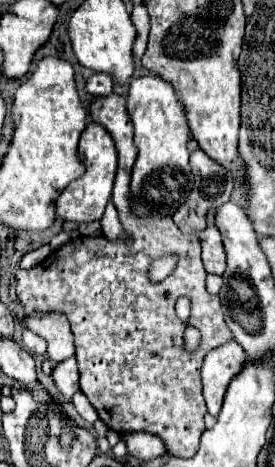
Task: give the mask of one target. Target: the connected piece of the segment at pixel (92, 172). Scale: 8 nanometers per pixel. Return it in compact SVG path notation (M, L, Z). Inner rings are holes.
M94 122L86 126L86 130L80 136L78 158L86 166L86 172L78 180L68 184L66 190L60 194L60 198L56 200L56 214L62 220L72 220L80 224L80 222L100 220L108 204L108 198L112 196L114 174L116 174L116 148L114 148L114 140L110 138L104 126L94 124Z

